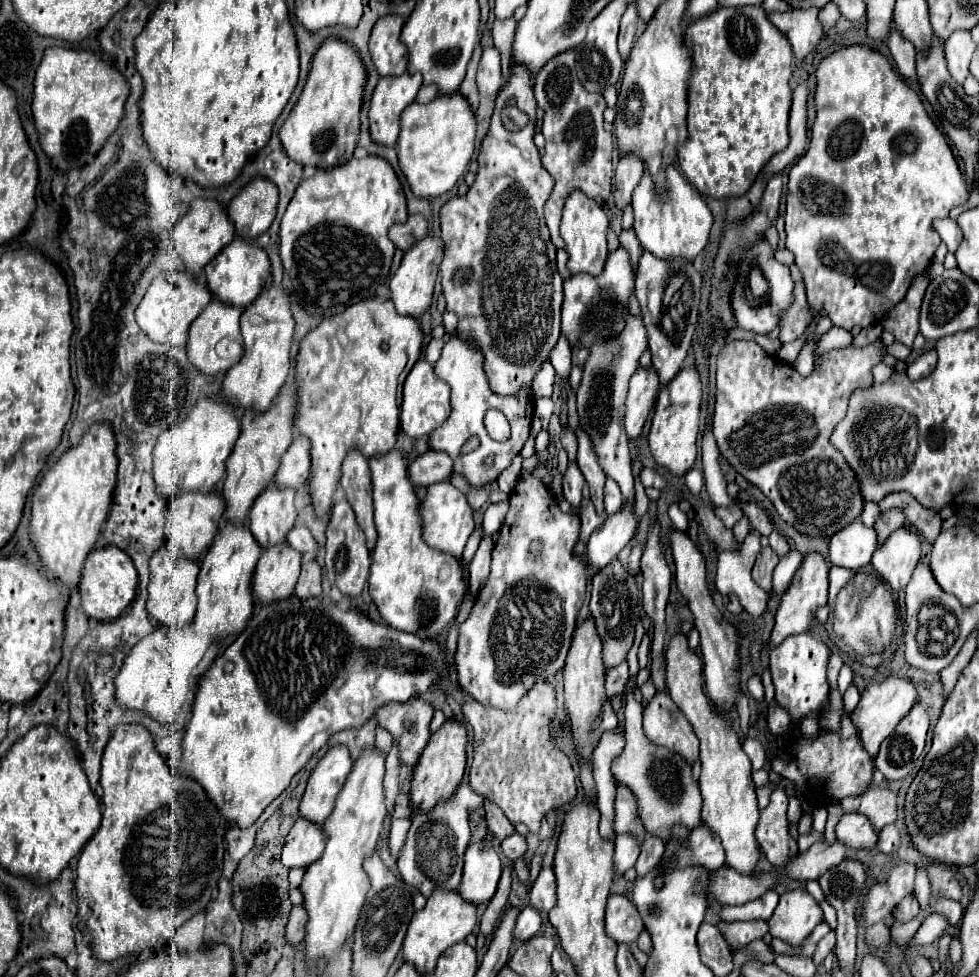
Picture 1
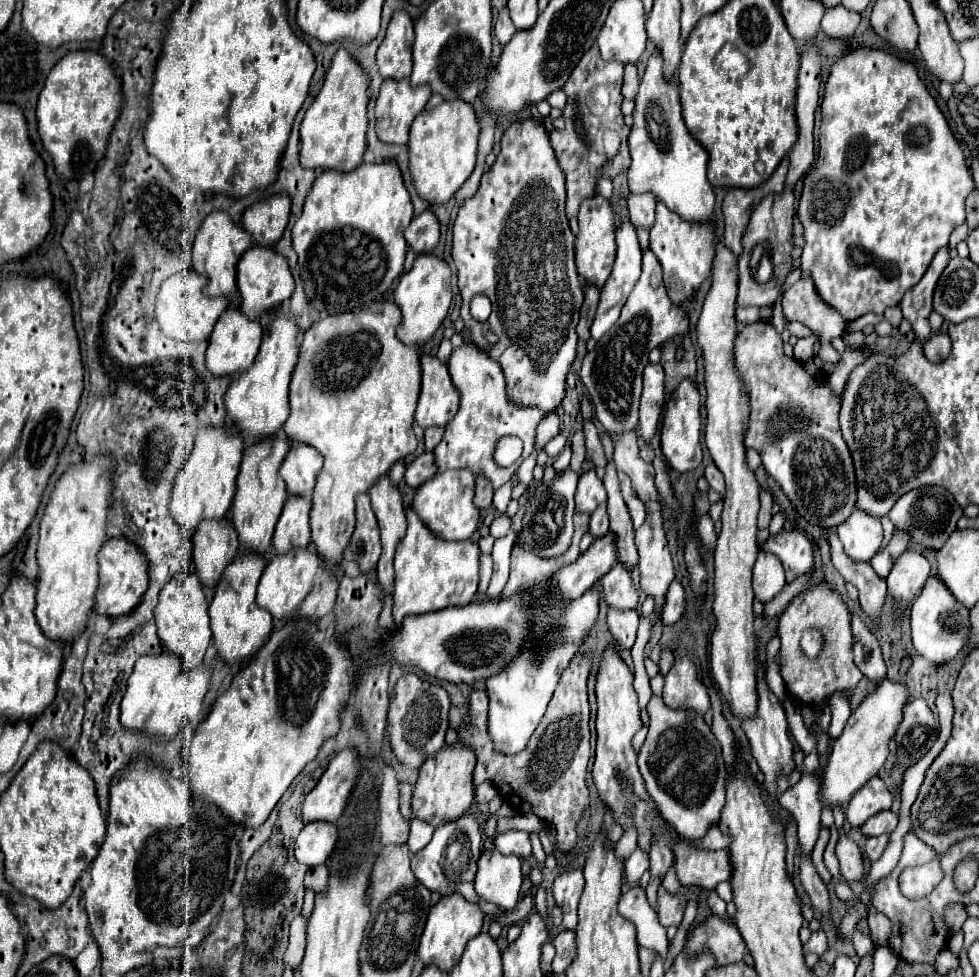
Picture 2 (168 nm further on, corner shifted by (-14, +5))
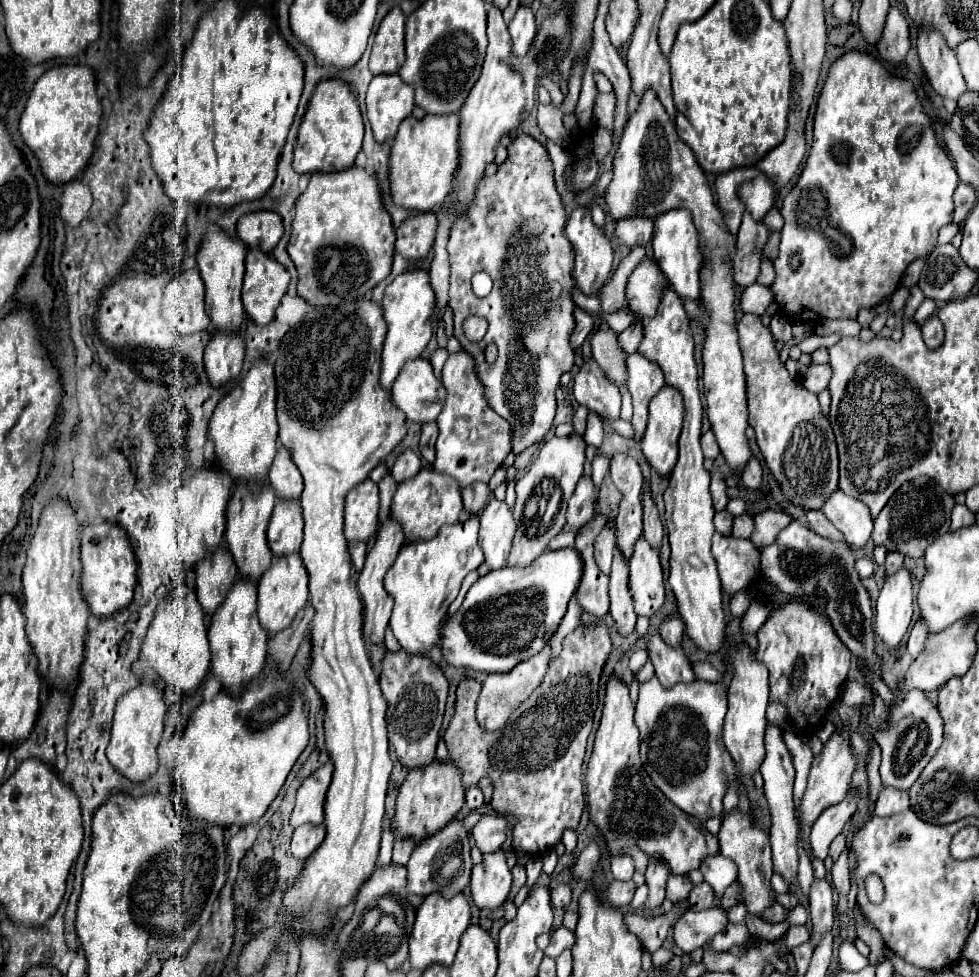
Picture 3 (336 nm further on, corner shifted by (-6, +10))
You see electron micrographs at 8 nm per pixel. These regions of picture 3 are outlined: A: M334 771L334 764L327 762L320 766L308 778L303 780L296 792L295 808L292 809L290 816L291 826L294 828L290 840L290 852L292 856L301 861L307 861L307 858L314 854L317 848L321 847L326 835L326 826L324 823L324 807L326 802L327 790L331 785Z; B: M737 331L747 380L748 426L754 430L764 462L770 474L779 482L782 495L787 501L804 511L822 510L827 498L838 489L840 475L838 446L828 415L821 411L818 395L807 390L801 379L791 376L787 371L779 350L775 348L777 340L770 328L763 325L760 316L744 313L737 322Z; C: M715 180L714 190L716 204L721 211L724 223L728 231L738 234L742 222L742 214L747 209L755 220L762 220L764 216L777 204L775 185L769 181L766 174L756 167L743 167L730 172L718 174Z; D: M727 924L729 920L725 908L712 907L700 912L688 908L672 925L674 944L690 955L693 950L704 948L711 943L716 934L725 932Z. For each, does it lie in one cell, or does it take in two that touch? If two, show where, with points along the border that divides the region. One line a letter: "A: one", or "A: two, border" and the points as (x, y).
A: two, border (323, 823), (306, 822), (294, 829)
B: one
C: two, border (761, 174), (755, 179), (743, 183), (738, 188), (738, 196), (746, 208)
D: one

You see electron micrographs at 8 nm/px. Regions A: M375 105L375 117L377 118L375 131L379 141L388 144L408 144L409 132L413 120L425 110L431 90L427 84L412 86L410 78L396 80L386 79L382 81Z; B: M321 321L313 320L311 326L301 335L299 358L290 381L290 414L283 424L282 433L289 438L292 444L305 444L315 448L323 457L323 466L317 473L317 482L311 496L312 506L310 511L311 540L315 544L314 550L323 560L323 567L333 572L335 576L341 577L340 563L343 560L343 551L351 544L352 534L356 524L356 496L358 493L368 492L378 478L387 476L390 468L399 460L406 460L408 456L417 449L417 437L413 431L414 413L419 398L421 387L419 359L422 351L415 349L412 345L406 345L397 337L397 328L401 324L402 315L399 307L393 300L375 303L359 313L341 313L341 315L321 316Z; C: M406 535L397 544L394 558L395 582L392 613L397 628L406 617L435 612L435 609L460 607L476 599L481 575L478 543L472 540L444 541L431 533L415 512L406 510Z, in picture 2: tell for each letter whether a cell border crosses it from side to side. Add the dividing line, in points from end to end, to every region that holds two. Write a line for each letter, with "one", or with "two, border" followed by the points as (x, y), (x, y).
A: one
B: one
C: one

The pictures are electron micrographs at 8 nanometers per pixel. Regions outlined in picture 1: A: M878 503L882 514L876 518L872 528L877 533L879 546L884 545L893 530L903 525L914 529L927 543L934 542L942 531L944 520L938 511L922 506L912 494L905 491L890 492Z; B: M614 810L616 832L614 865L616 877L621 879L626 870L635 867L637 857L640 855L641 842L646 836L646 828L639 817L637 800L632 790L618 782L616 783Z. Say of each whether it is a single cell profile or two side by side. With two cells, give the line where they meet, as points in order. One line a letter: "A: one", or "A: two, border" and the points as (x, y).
A: two, border (882, 513), (887, 509), (898, 508), (904, 514), (907, 524)
B: two, border (616, 833), (630, 832), (641, 841)

